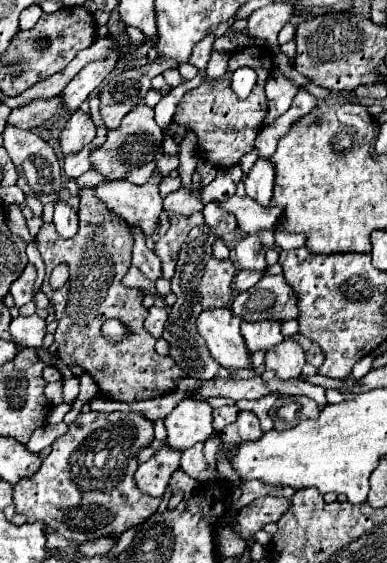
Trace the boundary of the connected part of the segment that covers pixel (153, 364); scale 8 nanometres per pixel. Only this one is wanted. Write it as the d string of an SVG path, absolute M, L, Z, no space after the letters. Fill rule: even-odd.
M90 186L80 188L80 212L78 212L78 216L80 216L80 228L78 228L78 234L72 240L62 240L52 224L44 224L40 228L40 232L36 234L36 244L38 244L38 250L40 250L42 260L46 264L46 280L42 284L42 292L48 296L48 300L54 308L56 322L58 322L58 328L54 332L54 342L58 344L58 356L62 358L62 362L66 366L70 366L70 368L80 366L86 374L90 374L92 380L96 382L100 394L108 400L132 404L132 402L170 394L172 390L176 390L176 382L182 380L182 378L188 378L188 374L176 364L176 360L172 360L172 356L160 356L154 350L156 338L144 330L146 308L142 306L142 294L140 294L140 290L126 288L120 282L122 276L126 274L128 266L130 266L130 256L132 256L132 236L128 236L128 222L120 220L120 216L116 216L116 214L112 214L112 210L104 208L104 204L100 204L92 196ZM60 262L70 264L70 280L62 288L52 290L50 284L48 284L48 276L50 276L52 268L58 266ZM110 318L124 322L132 330L132 336L118 342L116 346L106 342L100 336L102 322Z

